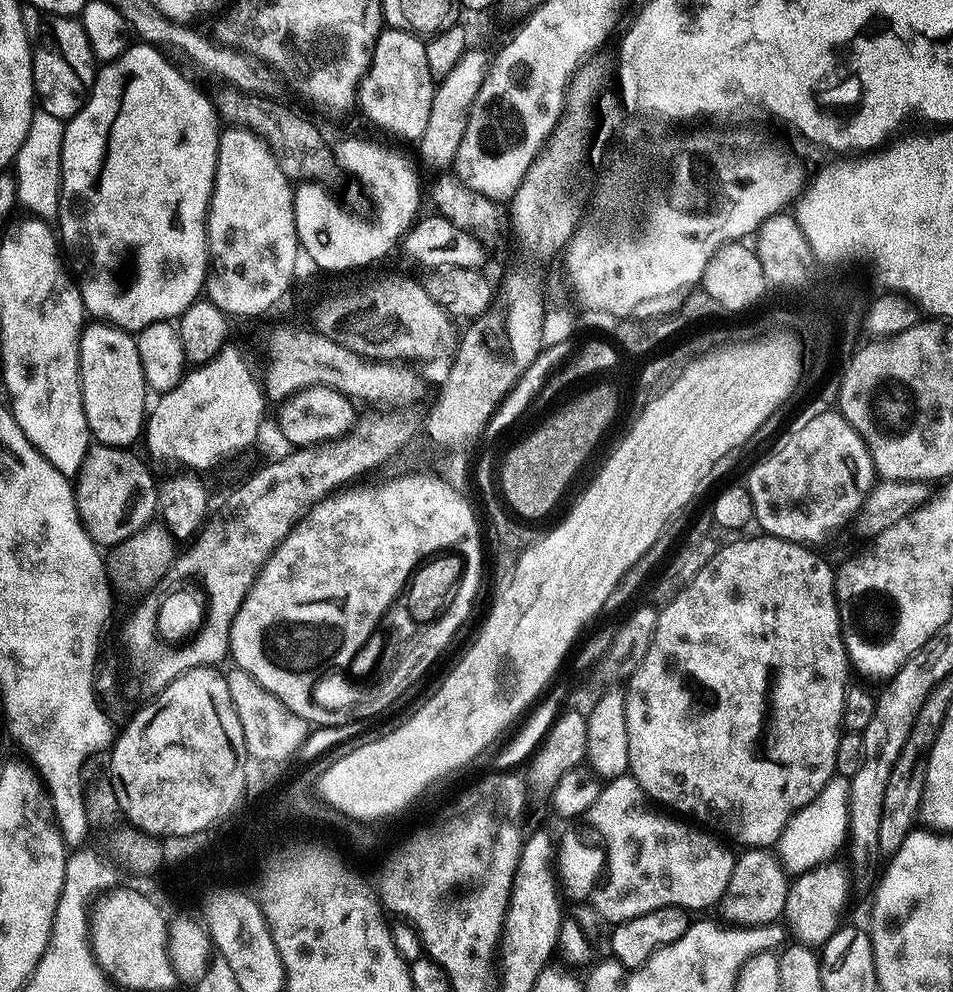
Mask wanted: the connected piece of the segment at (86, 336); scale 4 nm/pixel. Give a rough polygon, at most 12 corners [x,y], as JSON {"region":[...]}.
{"region":[[80,333],[80,389],[93,441],[127,449],[150,389],[133,333]]}

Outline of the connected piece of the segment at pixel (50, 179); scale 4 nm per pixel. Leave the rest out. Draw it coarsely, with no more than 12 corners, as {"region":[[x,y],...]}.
{"region":[[33,111],[14,161],[17,203],[59,213],[65,121]]}

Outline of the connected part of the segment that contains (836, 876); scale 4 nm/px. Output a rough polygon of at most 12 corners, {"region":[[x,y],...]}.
{"region":[[836,862],[791,881],[782,917],[813,950],[835,934],[849,875]]}

